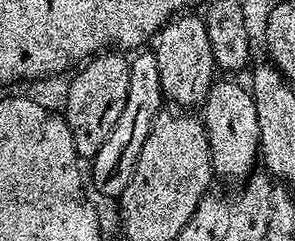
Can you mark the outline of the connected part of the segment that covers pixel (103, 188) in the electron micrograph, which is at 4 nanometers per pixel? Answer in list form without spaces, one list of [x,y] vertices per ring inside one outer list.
[[[136,51],[129,60],[129,95],[125,98],[121,118],[117,118],[113,134],[105,138],[101,150],[97,150],[97,154],[90,161],[89,184],[92,189],[95,187],[103,196],[118,198],[125,190],[125,186],[129,186],[129,178],[133,178],[133,166],[137,166],[137,154],[141,154],[141,146],[145,146],[145,138],[149,138],[149,130],[164,104],[161,74],[157,71],[154,51]]]

